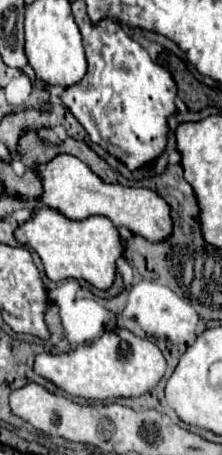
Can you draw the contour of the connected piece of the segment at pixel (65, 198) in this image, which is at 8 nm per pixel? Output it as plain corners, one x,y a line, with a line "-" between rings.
58,155
50,163
40,167
40,177
44,183
42,203
60,211
68,219
86,219
92,215
104,215
114,225
122,225
134,235
142,235
148,241
166,241
172,235
170,205
154,191
140,187
108,185
98,175
94,175
88,165
72,155

